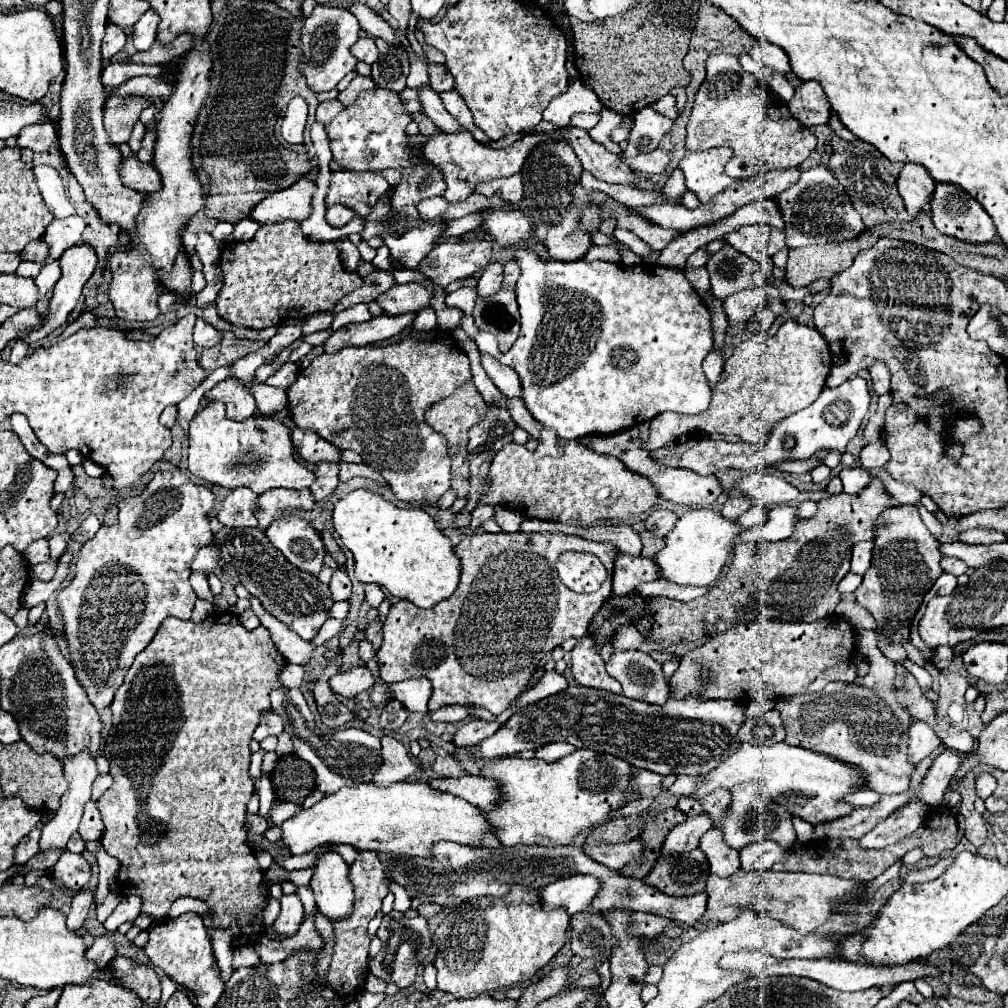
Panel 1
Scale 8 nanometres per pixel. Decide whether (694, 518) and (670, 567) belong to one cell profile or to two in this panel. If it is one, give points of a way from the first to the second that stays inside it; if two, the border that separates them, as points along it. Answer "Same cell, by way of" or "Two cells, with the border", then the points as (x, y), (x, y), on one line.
Same cell, by way of (680, 548)

